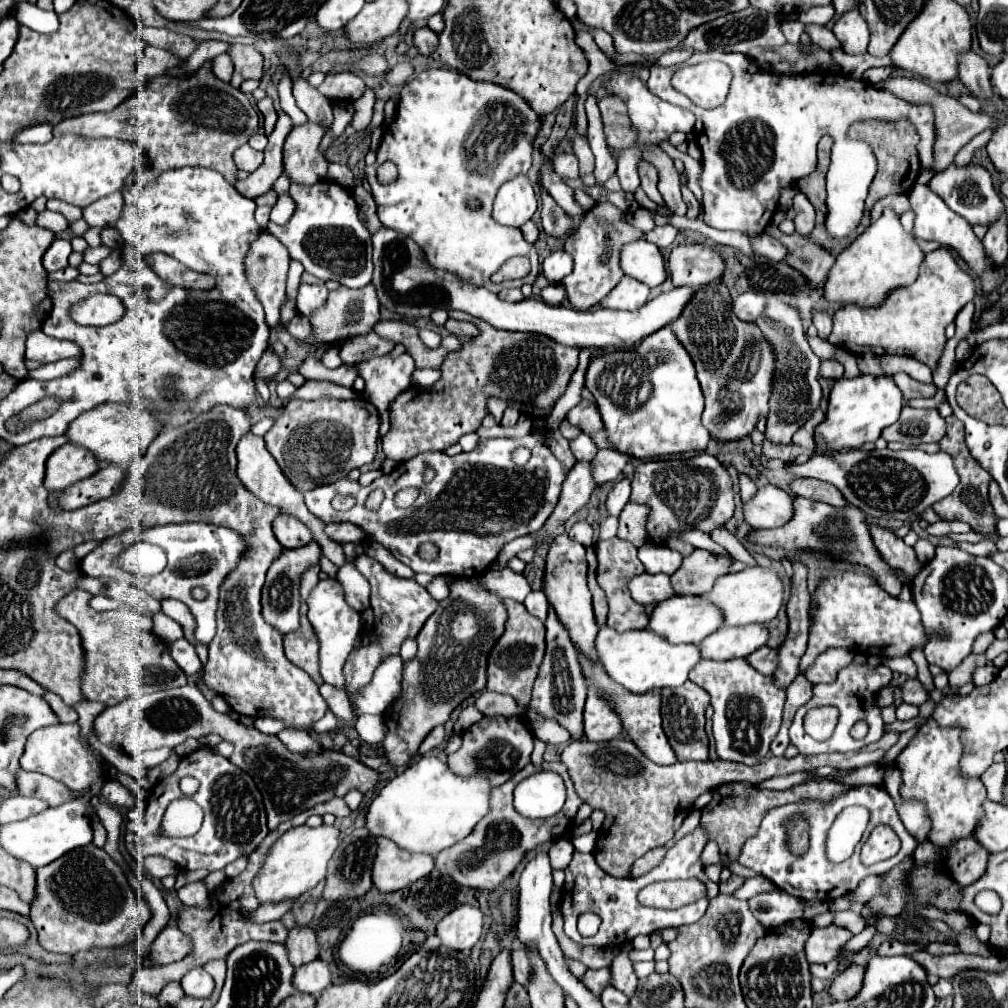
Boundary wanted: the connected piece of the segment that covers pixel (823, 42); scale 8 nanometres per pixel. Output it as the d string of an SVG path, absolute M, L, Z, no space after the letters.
M807 26L807 34L825 52L833 52L835 48L841 48L841 44L837 42L835 34L827 26Z

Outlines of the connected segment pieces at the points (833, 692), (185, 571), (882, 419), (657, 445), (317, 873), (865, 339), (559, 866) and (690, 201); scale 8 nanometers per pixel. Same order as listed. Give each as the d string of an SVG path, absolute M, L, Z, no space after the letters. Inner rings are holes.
M851 662L849 666L845 666L845 670L839 672L837 680L831 682L831 684L815 684L813 686L813 698L803 704L795 718L793 718L793 724L789 728L789 736L791 736L791 742L799 748L801 754L805 756L815 756L815 754L821 754L821 752L849 752L849 750L857 750L857 748L863 748L871 742L877 742L881 736L883 736L883 720L881 720L881 708L877 706L877 700L875 696L879 694L879 690L883 686L887 686L891 682L891 670L883 664L879 666L869 666L867 662L863 662L861 666L857 666L857 662ZM815 706L835 706L839 708L839 724L833 732L833 736L829 740L823 740L823 742L815 742L805 730L803 730L803 716L807 710L815 708ZM863 716L869 716L869 734L863 738L863 740L853 740L849 736L849 730L851 726L863 718Z
M181 522L181 524L149 528L149 542L159 544L165 550L167 566L163 572L145 578L141 588L159 602L167 598L185 602L197 620L197 630L195 630L197 642L209 646L209 642L215 636L215 626L217 626L215 610L217 610L219 586L223 578L237 566L245 550L243 538L225 526L215 526L215 524L205 524L205 522ZM193 588L203 588L207 596L203 600L195 600L191 594Z
M861 374L857 378L841 378L835 382L827 416L815 428L815 444L821 452L843 452L851 448L861 448L865 442L875 442L883 428L897 422L899 412L903 408L903 394L889 376L867 376Z
M661 328L633 350L619 350L605 356L595 356L589 362L585 374L585 388L593 394L601 418L605 422L605 432L613 446L635 458L653 458L667 456L675 452L703 452L709 444L709 432L701 424L703 412L703 392L695 376L693 360L689 352L677 342L677 336L669 328Z
M299 826L291 828L281 838L277 838L277 844L269 848L269 854L265 856L265 862L261 870L257 872L257 878L253 878L253 890L257 894L257 900L263 902L283 902L287 898L299 898L301 894L313 890L327 872L327 862L331 860L333 852L339 846L339 830L335 826Z
M939 248L925 254L919 278L911 286L891 292L881 308L857 308L849 304L837 310L829 342L851 354L873 352L877 356L913 356L929 368L935 368L947 342L945 328L955 320L957 312L973 300L973 296L975 280L959 268L951 250Z
M555 840L549 848L549 858L551 858L551 868L555 870L565 870L571 862L573 856L573 844L569 840Z
M683 186L683 200L687 202L687 218L697 218L699 202L695 200L693 192L689 192L689 188L685 188L685 186Z

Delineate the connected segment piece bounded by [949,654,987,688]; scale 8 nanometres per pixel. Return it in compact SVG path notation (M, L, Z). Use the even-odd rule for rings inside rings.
M969 654L969 658L965 658L965 662L961 662L961 666L957 666L953 672L949 672L949 684L951 688L955 688L957 684L965 684L971 682L971 672L977 666L985 666L985 656L983 654Z

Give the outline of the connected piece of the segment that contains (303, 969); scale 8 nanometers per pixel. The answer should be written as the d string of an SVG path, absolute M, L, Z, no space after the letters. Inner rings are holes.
M319 958L315 962L299 966L293 976L295 990L311 994L311 996L319 996L321 990L325 990L329 984L331 984L329 966Z

